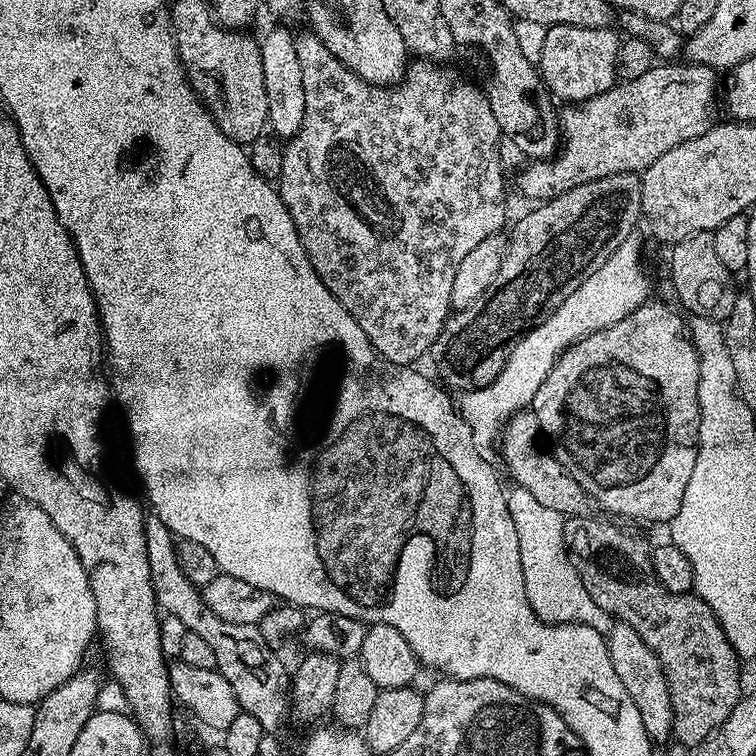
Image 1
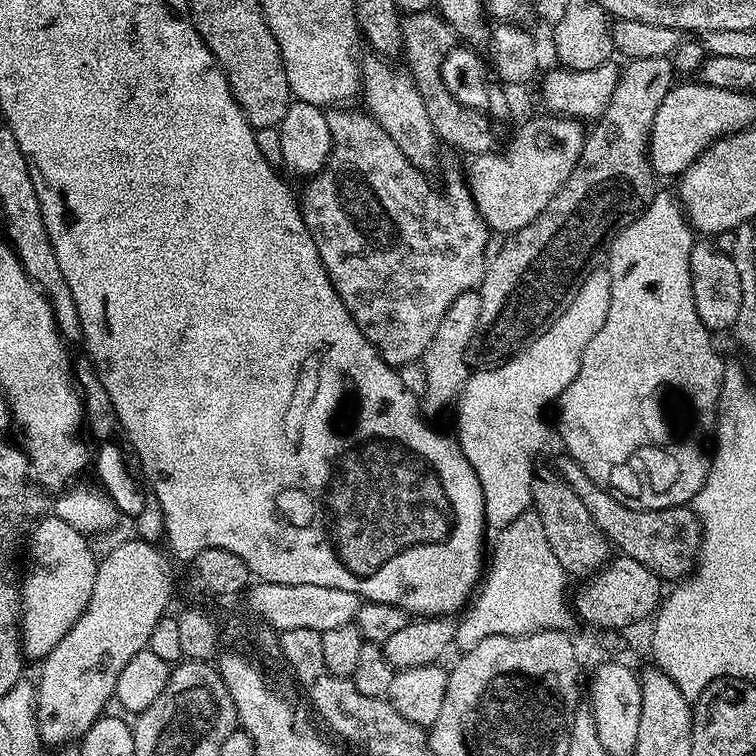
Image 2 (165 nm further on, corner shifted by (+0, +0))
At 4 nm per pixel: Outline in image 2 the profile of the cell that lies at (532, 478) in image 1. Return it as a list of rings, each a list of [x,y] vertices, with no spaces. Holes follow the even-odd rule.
[[[561,455],[556,468],[559,479],[564,480],[578,494],[582,506],[590,510],[594,522],[608,539],[609,545],[619,555],[634,558],[634,562],[642,562],[646,570],[654,570],[661,581],[679,582],[695,569],[700,555],[700,520],[691,507],[663,508],[662,510],[638,510],[630,506],[622,506],[618,498],[614,498],[578,462],[571,456]],[[617,548],[617,549],[616,549]]]

